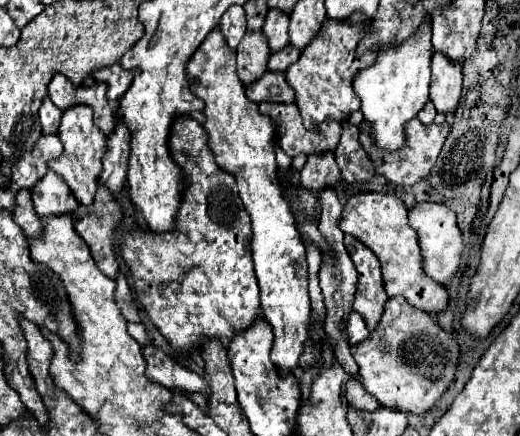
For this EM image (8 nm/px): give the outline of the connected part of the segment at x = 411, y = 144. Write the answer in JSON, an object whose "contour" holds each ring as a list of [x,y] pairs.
{"contour":[[[414,119],[410,121],[410,125],[406,125],[406,149],[400,149],[398,153],[370,153],[370,149],[366,149],[366,153],[374,161],[378,175],[384,175],[388,181],[396,185],[411,186],[430,173],[448,133],[450,127],[446,123],[438,127],[438,125],[422,125],[418,119]]]}

